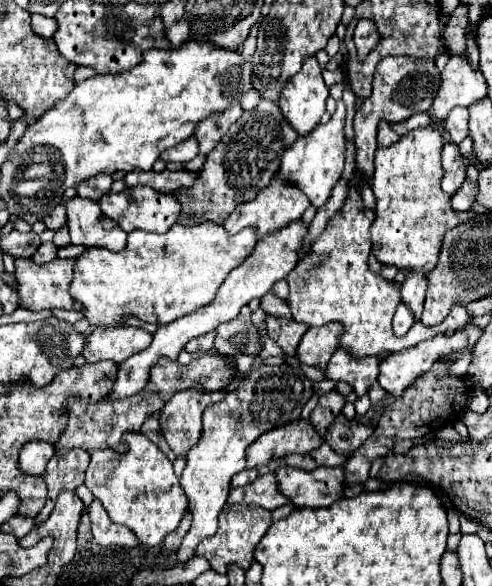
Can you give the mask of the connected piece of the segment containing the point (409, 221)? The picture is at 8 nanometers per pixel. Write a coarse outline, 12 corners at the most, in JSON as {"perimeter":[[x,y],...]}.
{"perimeter":[[440,127],[376,149],[372,253],[430,273],[476,217],[440,189]]}

